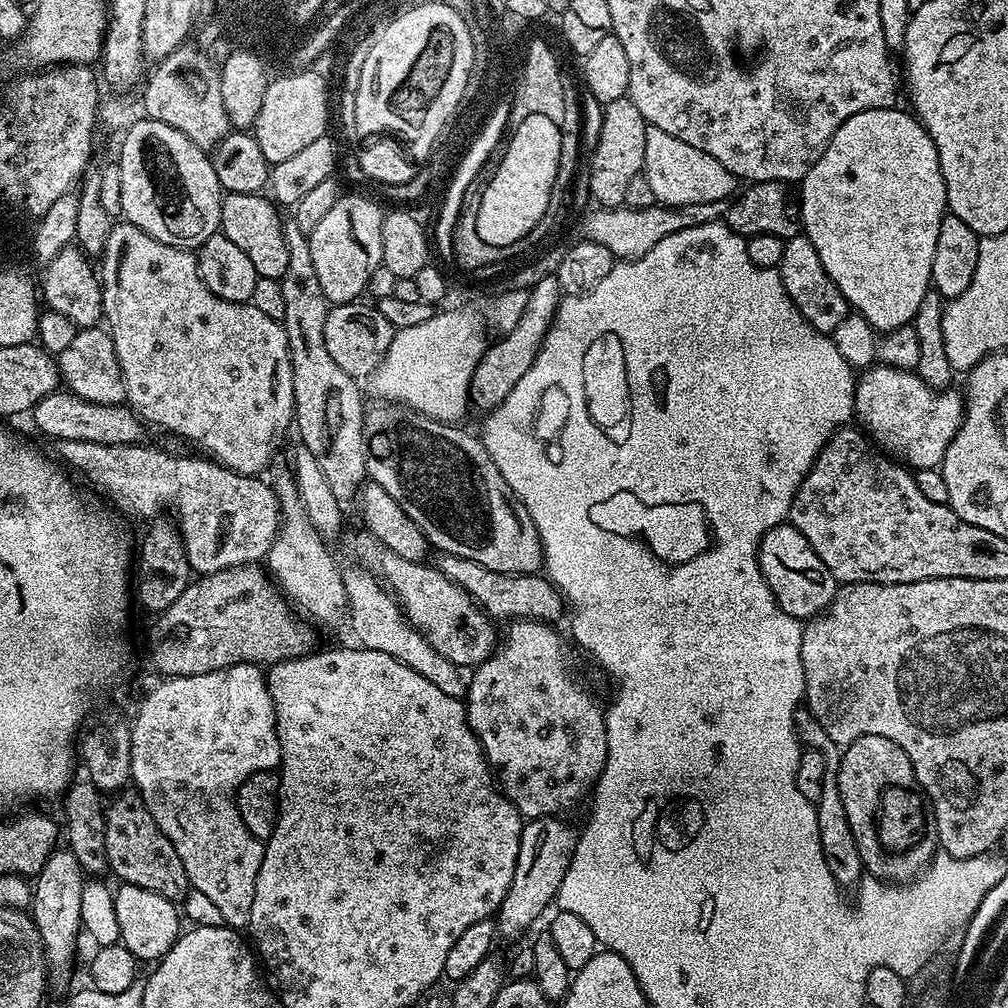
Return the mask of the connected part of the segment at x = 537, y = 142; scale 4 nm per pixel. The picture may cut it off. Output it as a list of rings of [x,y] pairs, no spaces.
[[[543,118],[525,120],[507,137],[499,153],[501,156],[495,161],[498,171],[484,195],[484,208],[478,212],[478,228],[482,230],[484,240],[516,240],[518,234],[526,231],[526,226],[549,215],[548,207],[554,204],[552,189],[558,174],[559,141],[556,128],[551,128]]]

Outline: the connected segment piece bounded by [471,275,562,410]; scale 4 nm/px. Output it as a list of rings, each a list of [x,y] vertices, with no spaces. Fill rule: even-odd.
[[[555,275],[548,276],[533,286],[527,293],[528,301],[517,324],[507,329],[505,336],[497,344],[489,343],[481,360],[474,370],[471,384],[471,403],[485,410],[496,408],[508,396],[510,390],[530,370],[536,355],[540,353],[544,339],[556,317],[556,311],[562,299],[559,282]]]

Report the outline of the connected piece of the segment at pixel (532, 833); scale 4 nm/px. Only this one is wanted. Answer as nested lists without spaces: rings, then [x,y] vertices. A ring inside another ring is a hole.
[[[543,816],[540,820],[530,820],[525,823],[518,842],[518,862],[514,866],[514,878],[510,878],[510,890],[506,890],[506,898],[502,898],[500,910],[494,917],[494,923],[501,937],[522,935],[547,910],[548,904],[550,908],[562,886],[562,878],[566,878],[566,870],[570,870],[577,839],[577,829],[572,829],[564,818]]]

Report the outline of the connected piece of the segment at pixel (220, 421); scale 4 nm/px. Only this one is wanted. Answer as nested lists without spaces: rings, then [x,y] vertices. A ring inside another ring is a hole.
[[[127,222],[113,223],[110,234],[106,238],[104,251],[98,256],[98,275],[100,278],[100,289],[104,299],[103,323],[106,330],[112,335],[114,350],[118,354],[118,366],[122,366],[122,378],[126,382],[127,403],[133,412],[140,417],[145,425],[153,424],[164,432],[173,432],[192,444],[197,444],[201,453],[207,454],[216,463],[224,465],[232,472],[243,476],[261,475],[260,471],[272,460],[276,452],[276,443],[284,436],[287,428],[291,429],[294,424],[296,407],[294,406],[294,374],[290,362],[290,346],[286,338],[286,330],[283,323],[258,310],[258,306],[252,303],[239,304],[238,302],[226,302],[226,298],[218,298],[202,282],[198,274],[198,262],[195,251],[170,246],[166,242],[158,242],[158,238],[150,238],[138,226]]]

